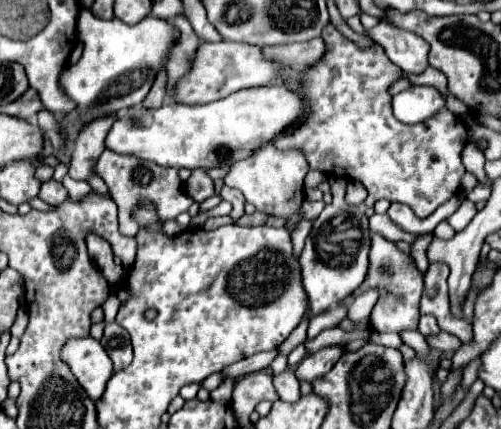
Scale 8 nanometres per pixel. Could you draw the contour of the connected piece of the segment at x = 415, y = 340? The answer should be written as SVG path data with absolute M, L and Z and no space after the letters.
M405 330L403 334L399 334L401 336L401 340L407 344L407 346L411 346L415 352L417 352L417 356L419 358L423 358L425 354L427 354L427 342L425 342L425 338L417 332L417 330Z

